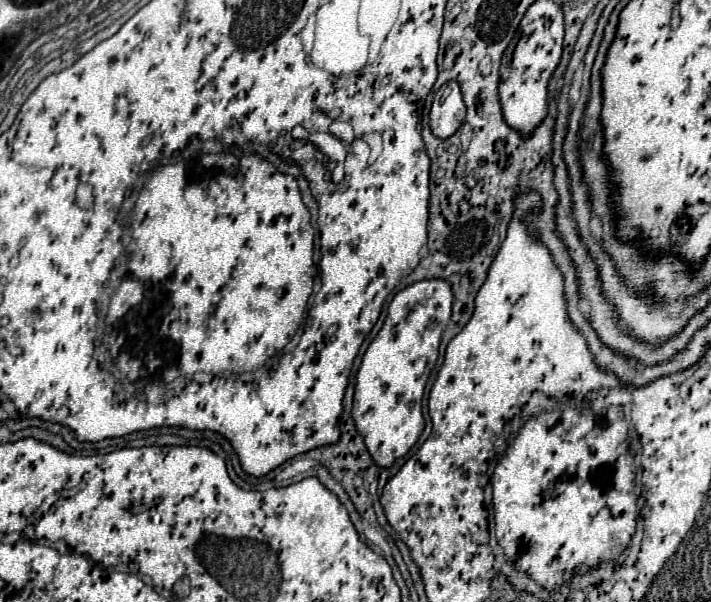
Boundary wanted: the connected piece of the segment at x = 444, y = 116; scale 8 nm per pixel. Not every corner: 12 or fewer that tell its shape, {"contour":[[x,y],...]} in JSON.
{"contour":[[460,86],[430,110],[432,134],[446,140],[464,122]]}

